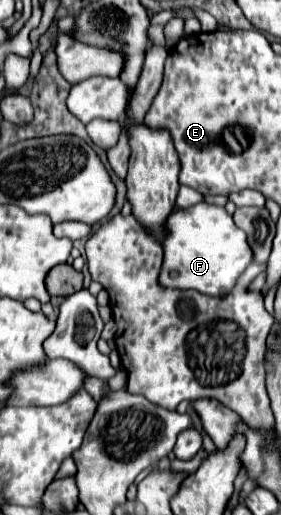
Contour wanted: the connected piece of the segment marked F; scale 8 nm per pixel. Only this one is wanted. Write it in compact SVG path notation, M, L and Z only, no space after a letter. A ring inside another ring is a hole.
M197 203L187 209L173 211L167 219L167 237L163 241L163 267L159 281L165 287L195 289L203 295L225 297L235 287L241 271L253 263L253 251L245 231L237 229L231 215L217 205Z

